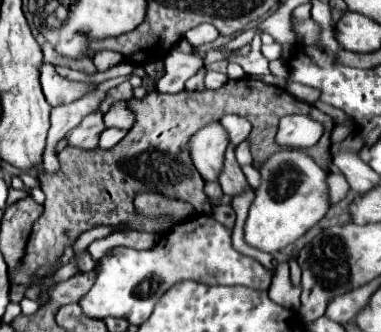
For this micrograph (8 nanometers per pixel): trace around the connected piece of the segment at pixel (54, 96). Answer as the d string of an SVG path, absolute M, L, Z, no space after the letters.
M42 63L42 67L40 67L40 85L46 95L46 101L52 107L72 103L78 97L82 97L84 93L88 93L90 89L94 89L94 85L78 85L74 81L60 77L56 73L54 65L48 65L48 63Z

